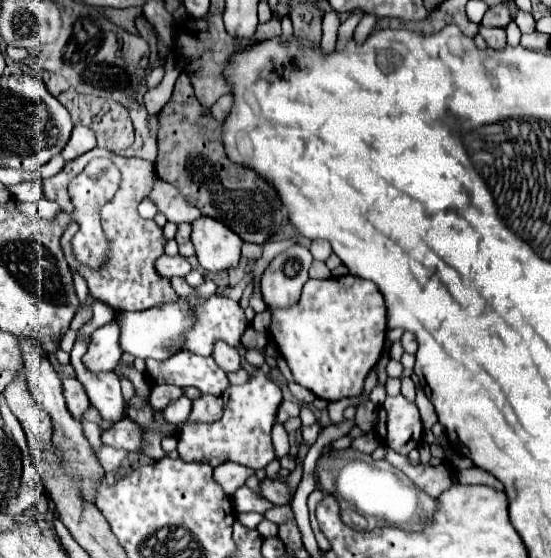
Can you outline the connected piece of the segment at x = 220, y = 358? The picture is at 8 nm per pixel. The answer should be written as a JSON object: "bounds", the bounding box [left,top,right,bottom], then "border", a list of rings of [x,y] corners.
{"bounds":[211,341,241,373],"border":[[[217,341],[217,343],[215,343],[211,357],[213,357],[215,363],[217,363],[223,371],[227,371],[227,373],[239,369],[241,357],[239,357],[237,349],[231,347],[231,345],[227,345],[227,343],[223,343],[223,341]]]}

